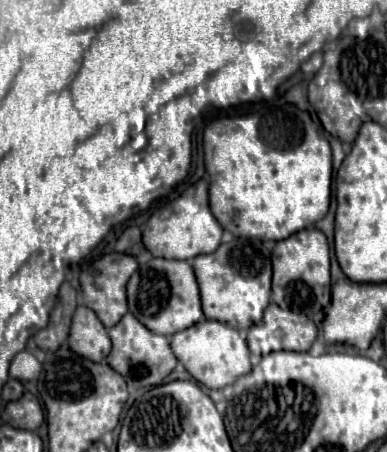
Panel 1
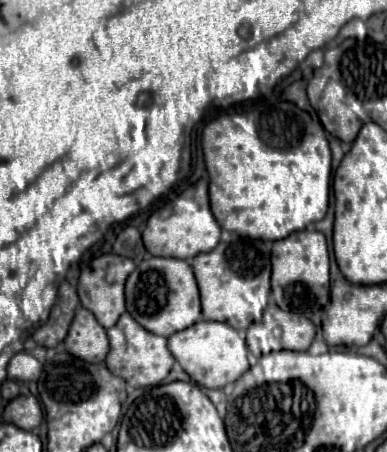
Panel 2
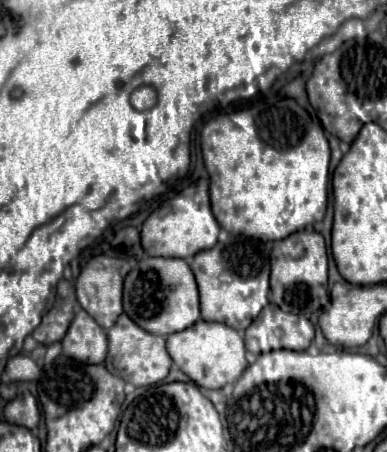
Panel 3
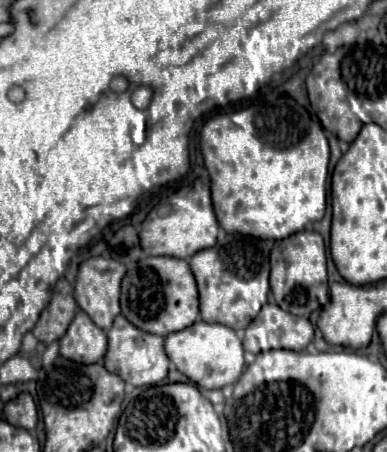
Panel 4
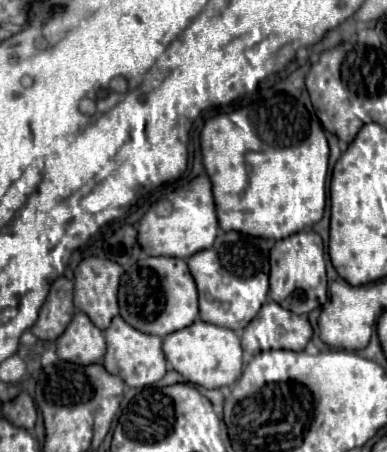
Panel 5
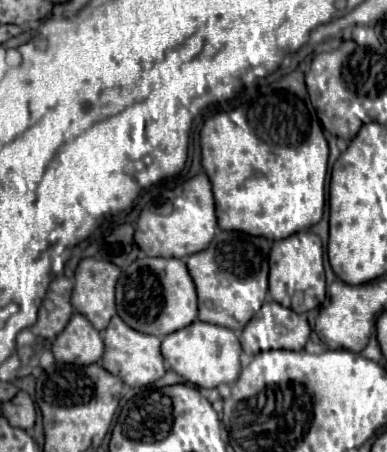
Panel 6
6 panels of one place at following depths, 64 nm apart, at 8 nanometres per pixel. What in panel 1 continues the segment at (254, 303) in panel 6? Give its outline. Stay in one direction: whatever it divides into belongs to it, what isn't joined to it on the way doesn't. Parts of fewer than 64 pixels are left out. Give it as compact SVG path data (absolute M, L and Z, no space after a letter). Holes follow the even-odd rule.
M238 238L230 244L220 244L216 252L196 256L192 266L200 284L202 310L208 320L226 322L236 330L248 330L252 324L262 320L264 308L270 304L272 264L270 252L262 246L260 240Z

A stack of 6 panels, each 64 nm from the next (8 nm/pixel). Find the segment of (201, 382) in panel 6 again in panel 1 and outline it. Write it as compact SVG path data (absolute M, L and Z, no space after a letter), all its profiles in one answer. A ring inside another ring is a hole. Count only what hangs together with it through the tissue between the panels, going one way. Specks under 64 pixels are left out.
M202 320L182 332L176 332L170 344L172 352L178 358L178 364L184 364L184 368L206 388L220 390L228 384L234 384L240 376L252 370L250 350L246 346L244 336L238 330L230 328L228 324L216 320Z

